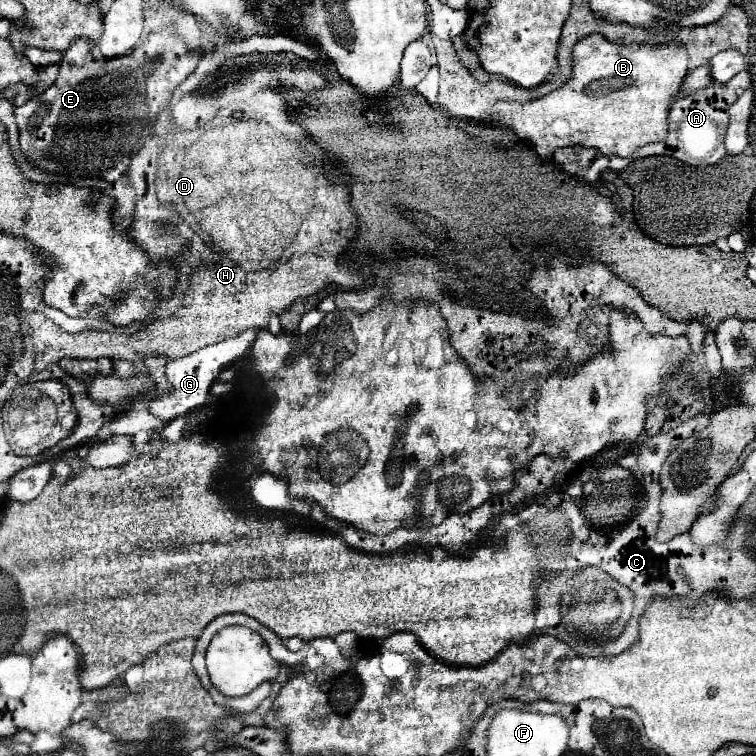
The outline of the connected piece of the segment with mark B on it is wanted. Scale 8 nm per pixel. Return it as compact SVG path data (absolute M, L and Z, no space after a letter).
M600 33L582 37L572 47L572 75L564 85L554 89L552 93L528 101L528 103L508 103L498 101L490 109L490 117L482 121L482 125L506 127L516 133L520 141L532 143L534 151L540 159L552 159L554 151L560 147L594 147L602 155L618 155L630 157L638 147L666 139L666 117L672 103L672 97L682 89L682 81L688 69L688 55L682 45L670 43L662 47L650 45L614 45L606 41Z

